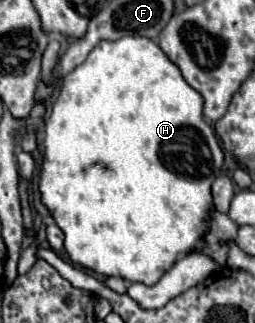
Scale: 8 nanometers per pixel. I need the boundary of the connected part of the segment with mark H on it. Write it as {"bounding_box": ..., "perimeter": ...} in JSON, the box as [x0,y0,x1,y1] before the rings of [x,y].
{"bounding_box":[38,35,238,285],"perimeter":[[[126,35],[118,41],[104,39],[102,43],[98,43],[90,51],[88,59],[82,65],[78,65],[72,73],[68,73],[64,77],[62,89],[60,89],[60,93],[58,93],[54,105],[52,105],[52,113],[46,121],[44,159],[42,159],[38,189],[40,189],[40,195],[42,195],[42,203],[52,213],[56,225],[66,233],[64,247],[66,247],[68,257],[72,259],[72,263],[78,263],[78,265],[82,265],[86,269],[92,269],[92,271],[96,271],[100,275],[106,275],[106,277],[122,277],[126,281],[144,283],[144,285],[154,285],[176,263],[178,255],[182,255],[182,253],[200,251],[200,253],[210,255],[220,265],[226,263],[226,251],[228,251],[228,245],[234,243],[238,227],[224,213],[214,211],[212,219],[210,221],[206,219],[208,209],[212,209],[210,185],[220,175],[224,153],[220,149],[220,143],[216,139],[214,129],[202,117],[202,103],[204,103],[202,95],[198,91],[194,91],[184,81],[180,69],[164,55],[164,51],[152,39],[138,37],[138,35]]]}

